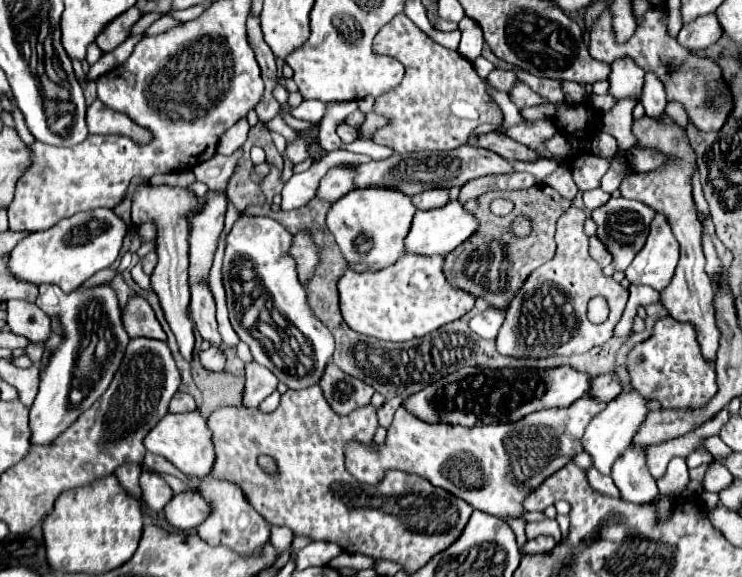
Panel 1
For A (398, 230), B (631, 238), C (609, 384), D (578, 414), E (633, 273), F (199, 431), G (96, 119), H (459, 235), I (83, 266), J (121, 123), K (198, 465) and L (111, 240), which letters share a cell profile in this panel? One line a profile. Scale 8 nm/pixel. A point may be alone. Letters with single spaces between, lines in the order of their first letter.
A
B
C
D
E
F K
G J
H
I L

